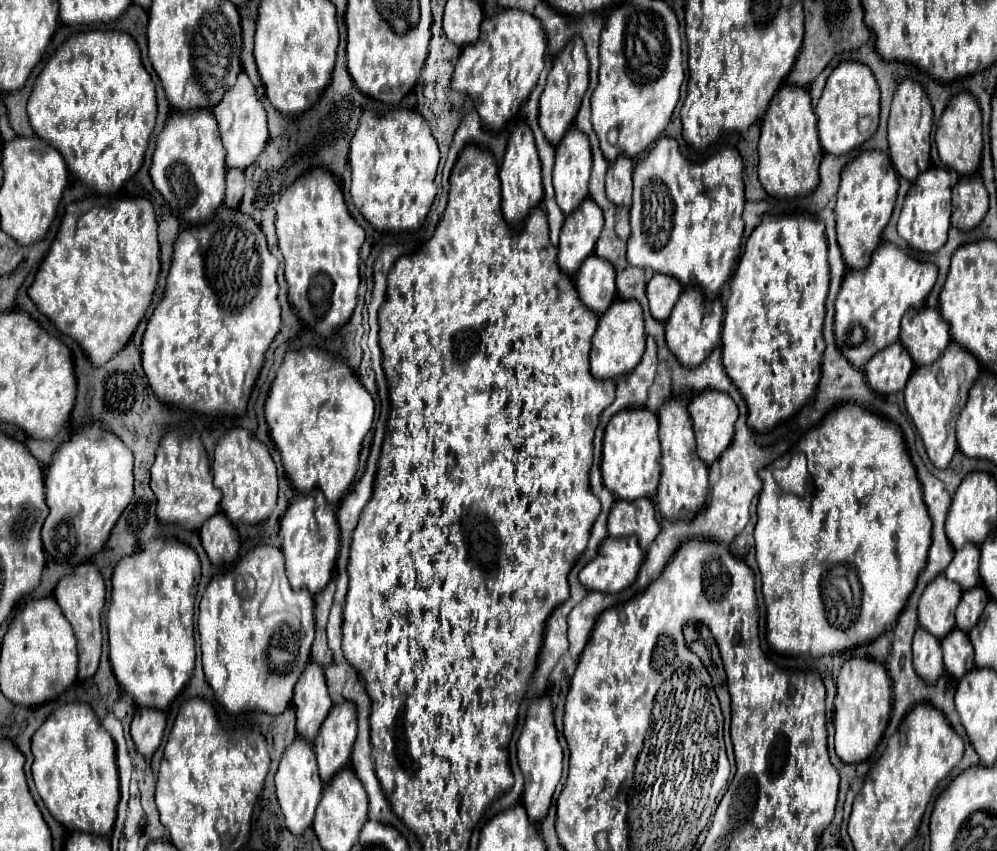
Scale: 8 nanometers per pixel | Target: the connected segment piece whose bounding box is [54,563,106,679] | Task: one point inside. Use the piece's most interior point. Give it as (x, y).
(82, 595)

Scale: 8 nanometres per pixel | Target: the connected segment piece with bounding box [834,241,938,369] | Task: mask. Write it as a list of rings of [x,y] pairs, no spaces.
[[[882,243],[866,269],[848,271],[842,281],[840,293],[836,297],[836,343],[842,355],[854,363],[854,367],[864,369],[868,359],[898,341],[900,319],[908,309],[922,309],[928,293],[932,291],[938,277],[934,263],[922,263],[906,255],[892,243]]]

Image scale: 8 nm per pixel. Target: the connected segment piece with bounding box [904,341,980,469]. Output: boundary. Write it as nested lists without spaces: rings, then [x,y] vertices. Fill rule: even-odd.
[[[954,341],[948,345],[944,355],[926,367],[916,367],[914,375],[910,375],[904,397],[906,397],[906,411],[912,417],[912,423],[926,447],[926,453],[934,467],[946,469],[948,463],[952,461],[952,455],[958,451],[956,443],[956,417],[966,407],[968,391],[974,385],[974,379],[980,375],[980,363],[964,351],[960,345]]]

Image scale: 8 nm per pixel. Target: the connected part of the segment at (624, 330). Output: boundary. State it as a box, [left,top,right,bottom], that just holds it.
[590,299,644,379]

